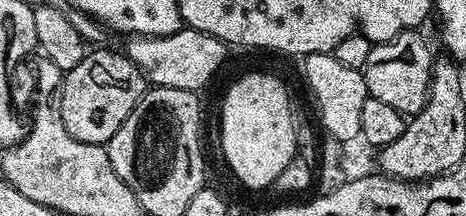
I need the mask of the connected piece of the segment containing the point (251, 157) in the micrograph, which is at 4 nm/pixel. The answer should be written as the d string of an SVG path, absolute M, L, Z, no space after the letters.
M255 71L252 75L243 75L227 92L223 95L223 155L227 158L227 163L231 166L231 171L244 183L247 187L268 187L270 188L277 177L281 177L281 171L285 169L285 165L289 165L289 161L297 158L297 148L295 146L295 134L293 133L293 106L287 100L287 91L283 88L283 83L275 75L262 75L261 72Z

